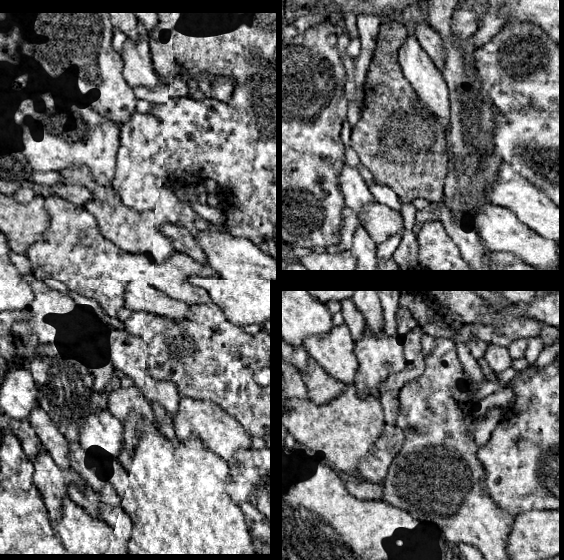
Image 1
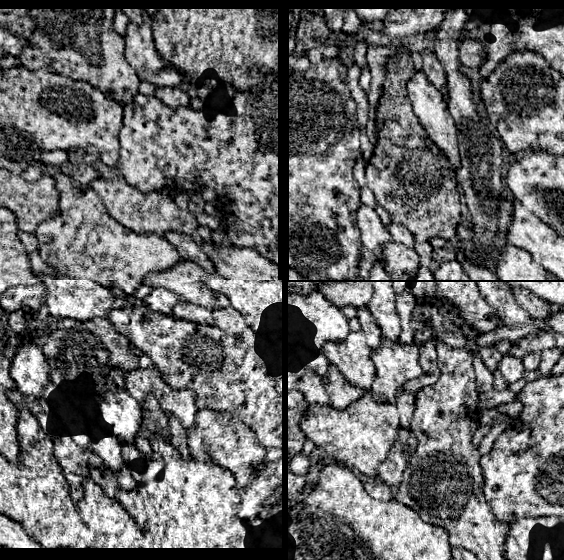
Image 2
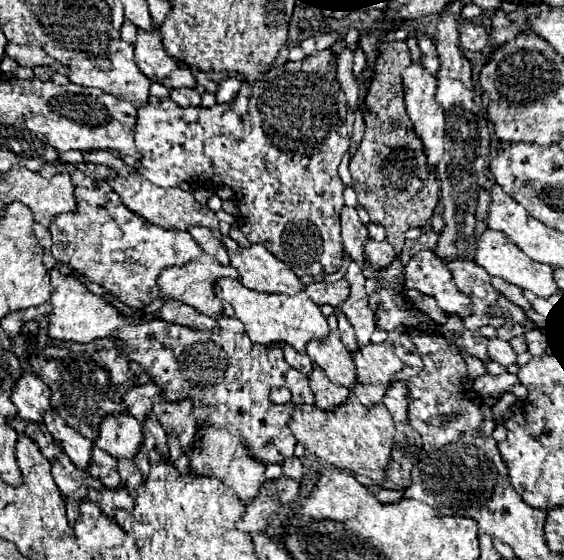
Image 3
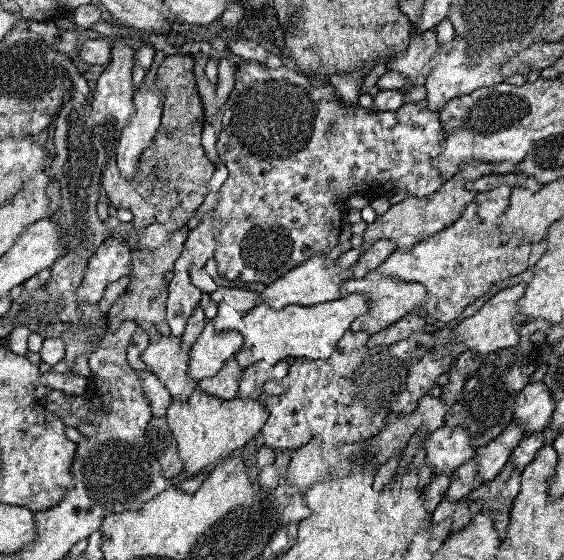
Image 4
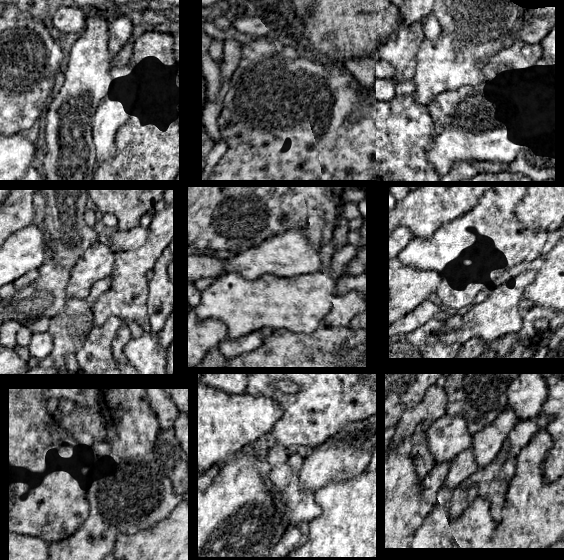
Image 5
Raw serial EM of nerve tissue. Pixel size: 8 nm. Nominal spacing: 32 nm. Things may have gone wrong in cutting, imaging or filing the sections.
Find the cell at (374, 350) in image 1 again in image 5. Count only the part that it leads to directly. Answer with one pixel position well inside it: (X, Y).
(142, 354)

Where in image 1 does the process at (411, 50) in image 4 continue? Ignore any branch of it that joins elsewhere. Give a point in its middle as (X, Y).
(138, 70)

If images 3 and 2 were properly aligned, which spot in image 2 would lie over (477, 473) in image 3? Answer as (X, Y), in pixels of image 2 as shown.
(456, 483)

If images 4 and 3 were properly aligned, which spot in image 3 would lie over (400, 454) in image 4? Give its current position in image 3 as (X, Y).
(170, 444)

